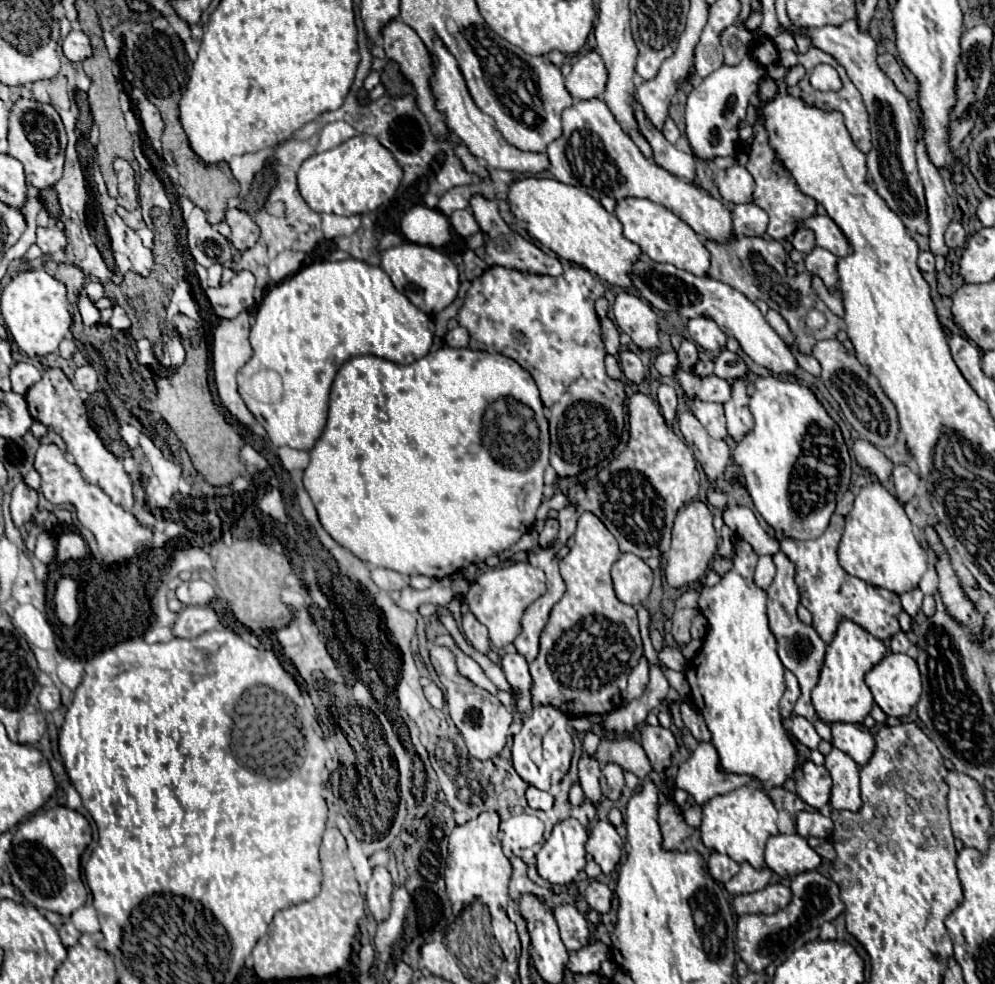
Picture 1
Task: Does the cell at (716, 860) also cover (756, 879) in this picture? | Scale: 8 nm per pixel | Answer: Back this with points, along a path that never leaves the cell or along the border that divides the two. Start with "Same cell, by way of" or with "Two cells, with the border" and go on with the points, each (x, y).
Two cells, with the border (722, 885), (724, 883), (727, 883), (731, 878), (733, 878), (735, 874), (738, 874), (738, 871), (740, 870), (740, 865)

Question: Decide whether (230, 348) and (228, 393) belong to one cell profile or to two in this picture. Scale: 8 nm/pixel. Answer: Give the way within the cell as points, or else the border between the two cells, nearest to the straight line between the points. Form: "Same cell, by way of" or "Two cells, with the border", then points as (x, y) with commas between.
Same cell, by way of (229, 371)

